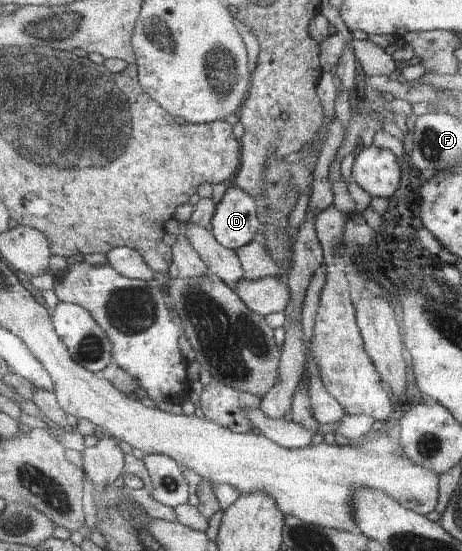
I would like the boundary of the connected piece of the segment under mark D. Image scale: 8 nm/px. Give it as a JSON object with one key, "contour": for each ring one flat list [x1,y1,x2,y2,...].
{"contour":[[229,187,217,204,213,218,213,233,217,241,231,249,245,247,258,240,259,228,263,229,257,198,241,187]]}

